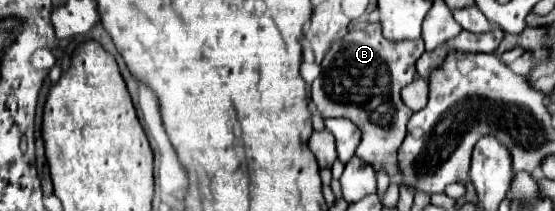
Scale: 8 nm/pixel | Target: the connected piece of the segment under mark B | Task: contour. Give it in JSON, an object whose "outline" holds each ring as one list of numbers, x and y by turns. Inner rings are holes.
{"outline":[[369,24,363,30,347,32,335,42,321,62,321,74,311,84,311,102,321,110,323,118,345,116,363,132,357,156,369,162,375,170,387,170,391,180,399,180,397,150,405,140,407,122,413,110,399,96,401,88,415,80,415,62,425,52,423,40,391,42,383,36,381,24]]}

